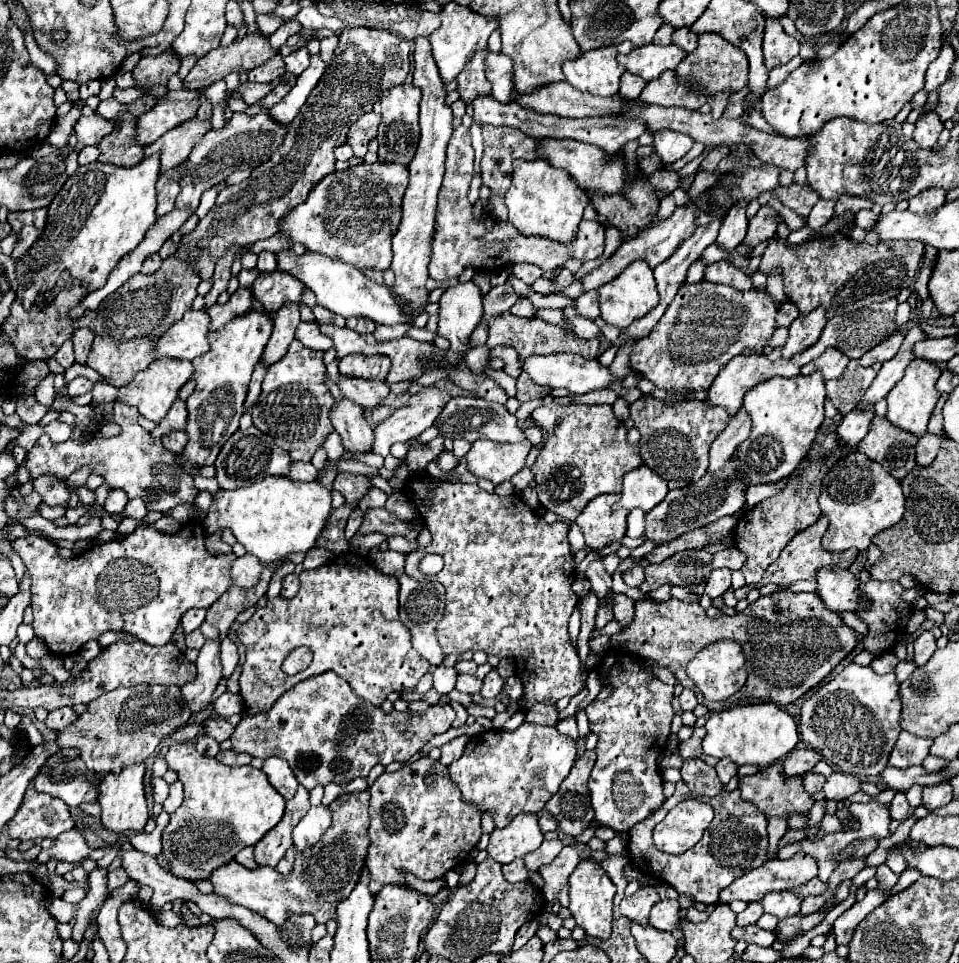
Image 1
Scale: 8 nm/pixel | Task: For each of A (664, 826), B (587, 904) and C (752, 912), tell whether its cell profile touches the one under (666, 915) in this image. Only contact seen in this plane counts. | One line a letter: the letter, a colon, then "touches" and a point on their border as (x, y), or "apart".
A: apart
B: apart
C: apart

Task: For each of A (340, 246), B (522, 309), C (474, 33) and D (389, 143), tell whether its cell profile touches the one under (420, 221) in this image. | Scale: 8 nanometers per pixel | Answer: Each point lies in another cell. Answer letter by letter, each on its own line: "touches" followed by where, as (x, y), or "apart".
A: touches (401, 216)
B: apart
C: touches (435, 61)
D: touches (418, 122)

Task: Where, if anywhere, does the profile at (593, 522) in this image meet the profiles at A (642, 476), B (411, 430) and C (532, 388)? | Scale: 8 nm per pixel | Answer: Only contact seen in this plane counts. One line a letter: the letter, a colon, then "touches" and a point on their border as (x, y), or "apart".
A: touches (620, 507)
B: apart
C: apart

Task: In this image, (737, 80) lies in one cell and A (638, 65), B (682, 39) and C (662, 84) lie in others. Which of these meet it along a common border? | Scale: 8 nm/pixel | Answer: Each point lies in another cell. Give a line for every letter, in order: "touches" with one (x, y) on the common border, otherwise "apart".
A: touches (680, 60)
B: touches (696, 46)
C: touches (689, 87)

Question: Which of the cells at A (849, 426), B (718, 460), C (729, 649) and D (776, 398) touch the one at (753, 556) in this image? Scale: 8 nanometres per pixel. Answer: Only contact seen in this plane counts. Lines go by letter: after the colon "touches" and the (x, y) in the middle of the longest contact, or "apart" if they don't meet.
A: touches (840, 443)
B: apart
C: apart
D: touches (812, 444)

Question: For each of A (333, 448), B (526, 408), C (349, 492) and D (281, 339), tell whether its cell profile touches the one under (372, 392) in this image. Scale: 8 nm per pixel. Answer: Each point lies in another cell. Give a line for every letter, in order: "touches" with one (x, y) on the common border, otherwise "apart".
A: apart
B: apart
C: apart
D: apart

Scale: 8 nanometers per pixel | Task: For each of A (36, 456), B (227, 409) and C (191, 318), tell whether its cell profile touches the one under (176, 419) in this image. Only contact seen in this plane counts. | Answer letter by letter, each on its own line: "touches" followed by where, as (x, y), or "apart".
A: touches (154, 436)
B: touches (186, 416)
C: apart

